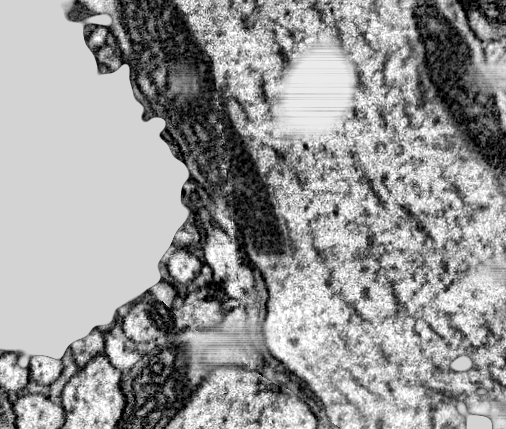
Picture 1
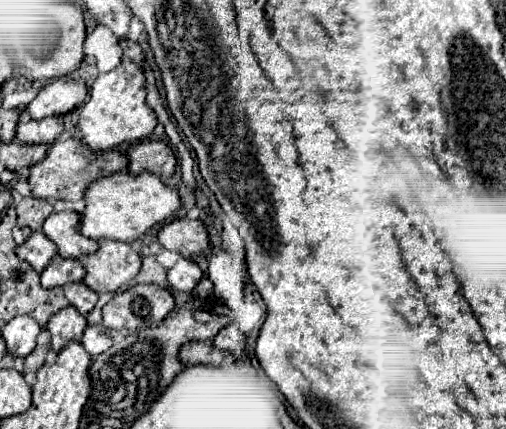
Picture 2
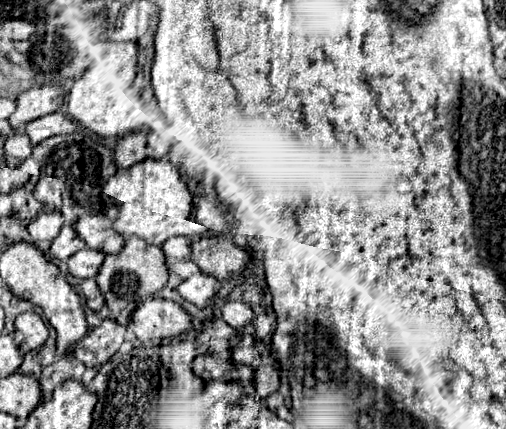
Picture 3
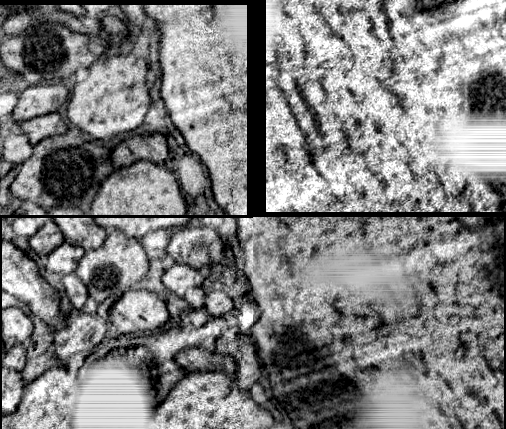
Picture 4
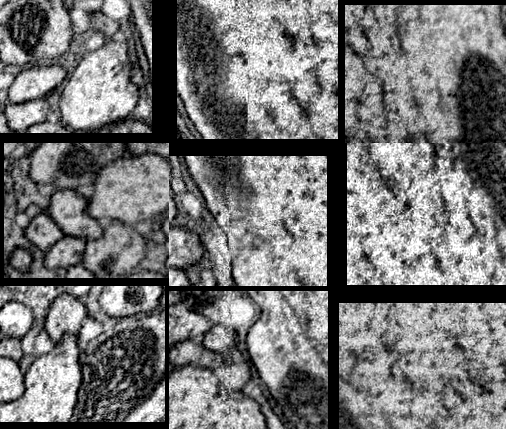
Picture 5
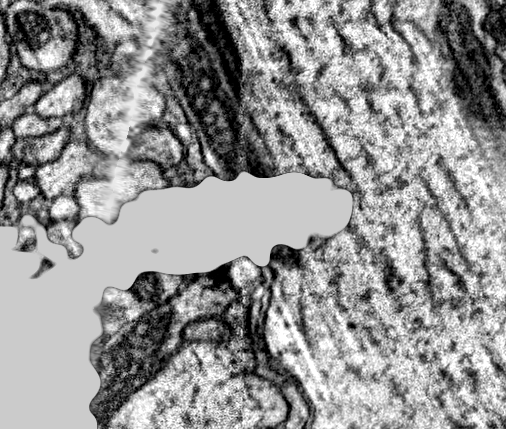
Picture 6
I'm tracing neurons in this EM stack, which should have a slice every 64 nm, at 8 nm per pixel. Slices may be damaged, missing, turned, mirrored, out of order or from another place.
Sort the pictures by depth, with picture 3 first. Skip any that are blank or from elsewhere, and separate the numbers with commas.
3, 4, 5, 2, 1, 6

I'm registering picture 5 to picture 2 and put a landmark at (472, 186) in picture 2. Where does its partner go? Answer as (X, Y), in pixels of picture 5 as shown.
(481, 192)

